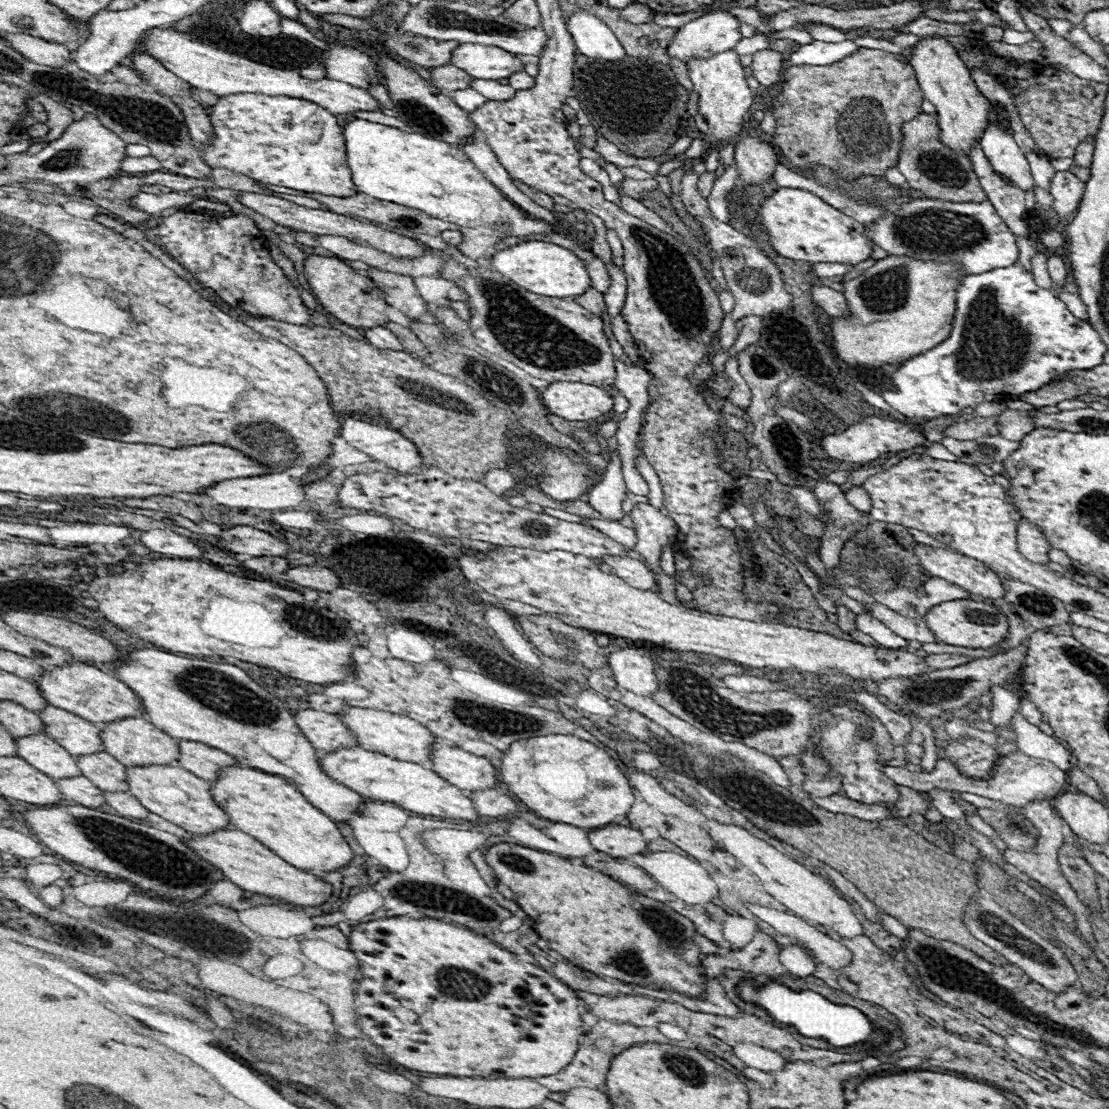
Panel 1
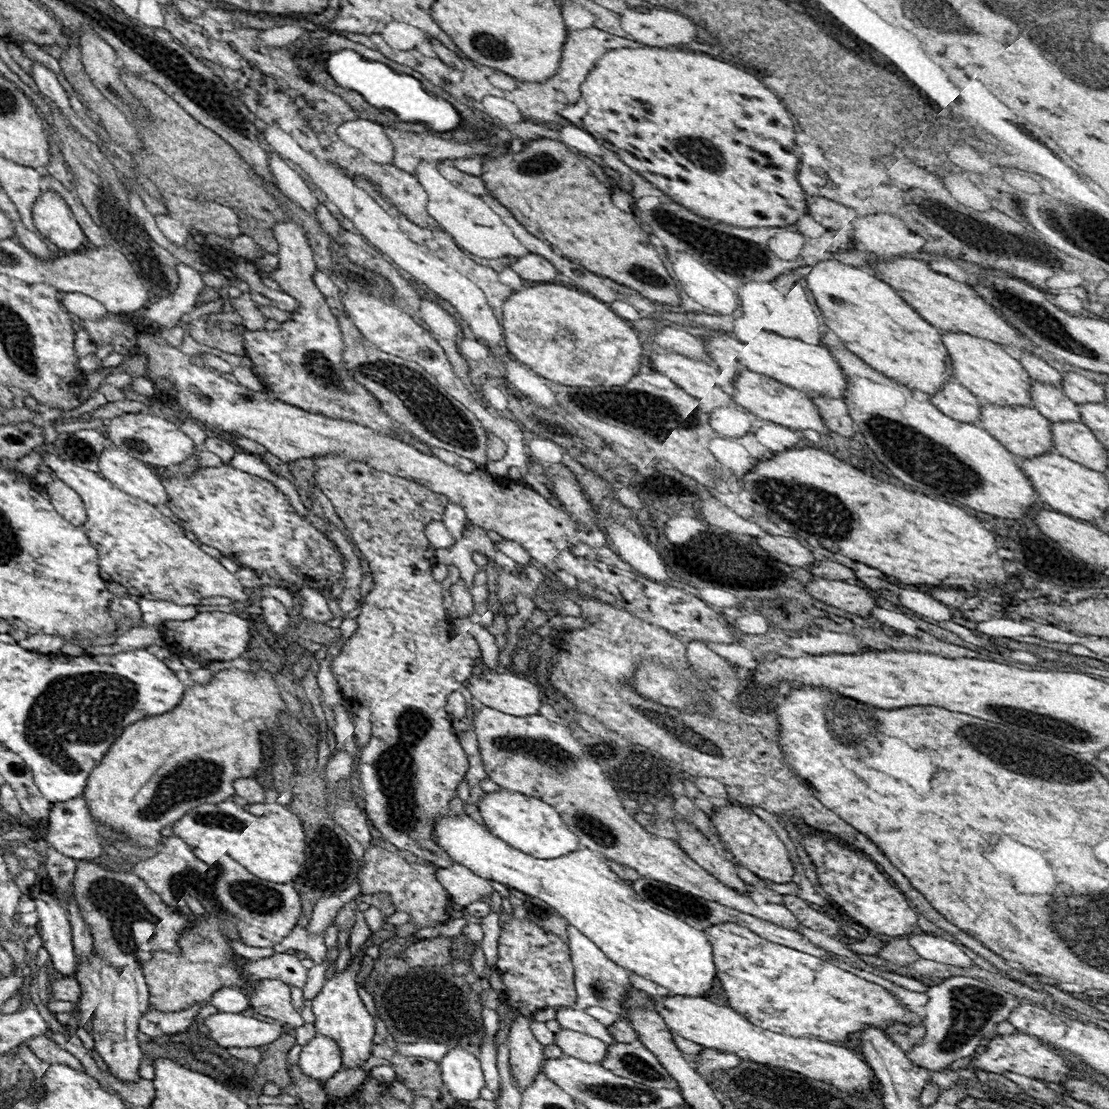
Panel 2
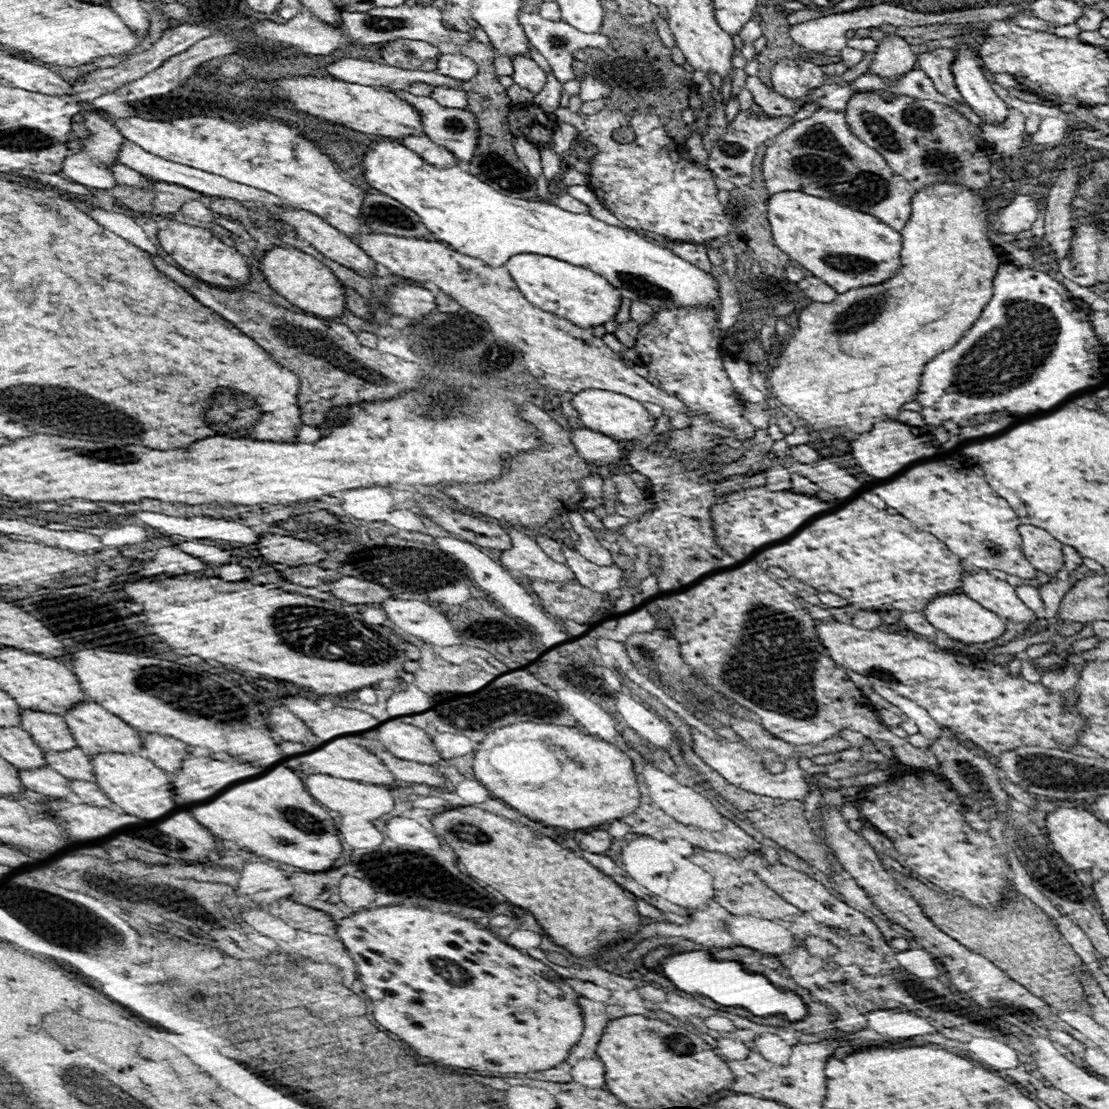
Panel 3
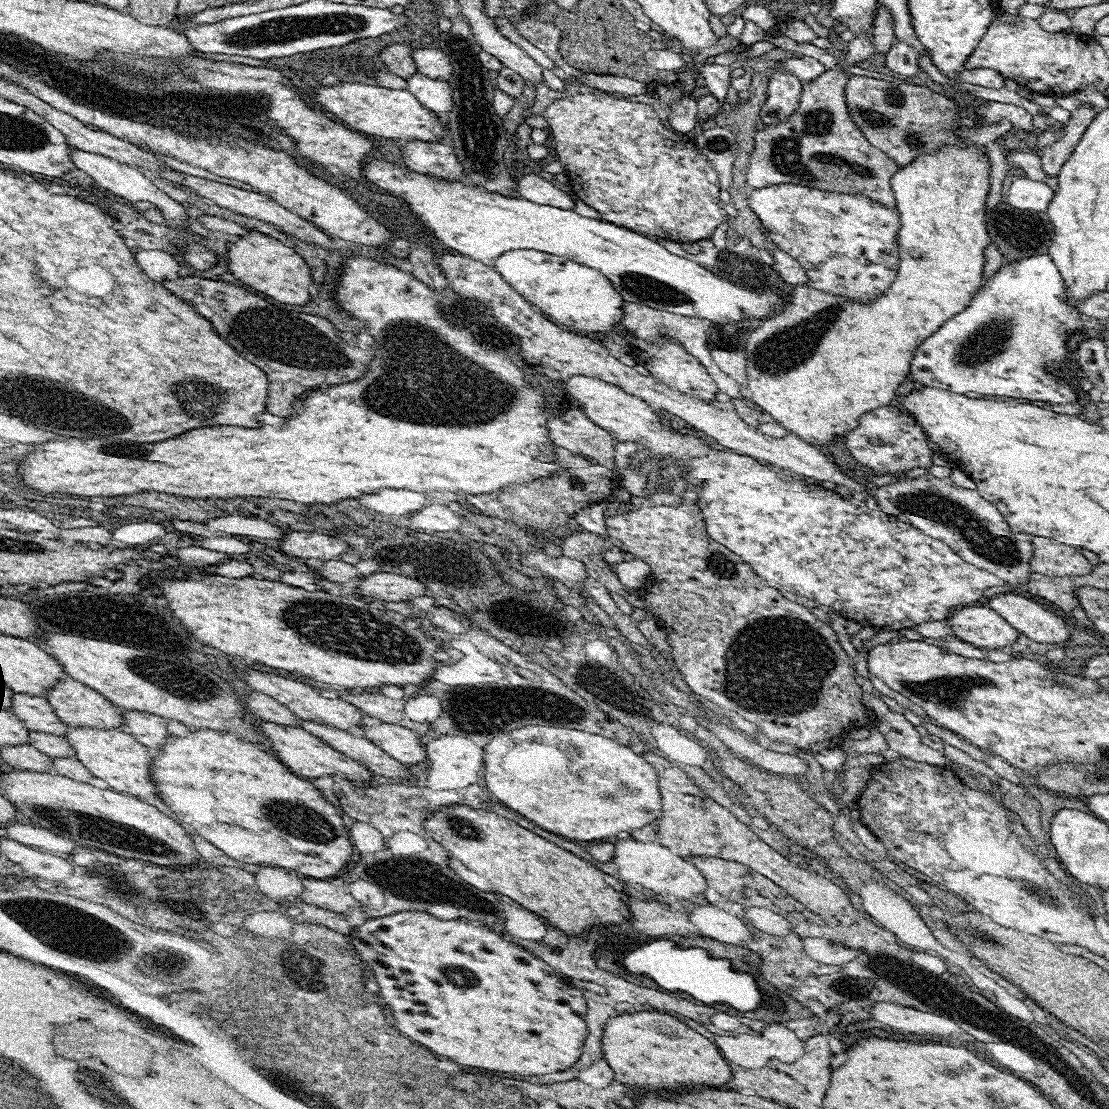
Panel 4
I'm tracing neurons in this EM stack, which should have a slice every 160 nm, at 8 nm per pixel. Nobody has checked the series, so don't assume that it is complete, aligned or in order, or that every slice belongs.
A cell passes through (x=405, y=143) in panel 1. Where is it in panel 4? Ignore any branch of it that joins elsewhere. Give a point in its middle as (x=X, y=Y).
(x=482, y=226)

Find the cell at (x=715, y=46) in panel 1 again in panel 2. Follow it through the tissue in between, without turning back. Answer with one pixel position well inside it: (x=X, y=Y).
(x=320, y=1059)

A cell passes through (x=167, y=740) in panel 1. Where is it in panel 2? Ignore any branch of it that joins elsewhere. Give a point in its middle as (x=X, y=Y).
(x=1020, y=429)

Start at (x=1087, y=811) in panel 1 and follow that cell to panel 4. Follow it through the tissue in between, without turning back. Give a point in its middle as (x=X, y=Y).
(x=1093, y=852)

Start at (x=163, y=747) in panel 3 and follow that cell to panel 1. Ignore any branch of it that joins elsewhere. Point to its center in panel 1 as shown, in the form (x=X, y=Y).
(x=197, y=758)

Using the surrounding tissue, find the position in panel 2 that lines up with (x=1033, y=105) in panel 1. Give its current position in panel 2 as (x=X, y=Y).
(x=14, y=944)

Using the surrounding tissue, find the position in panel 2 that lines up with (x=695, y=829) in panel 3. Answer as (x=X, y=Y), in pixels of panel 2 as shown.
(x=442, y=265)

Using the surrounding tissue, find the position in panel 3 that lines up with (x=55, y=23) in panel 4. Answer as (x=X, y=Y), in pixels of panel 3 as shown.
(x=66, y=25)

